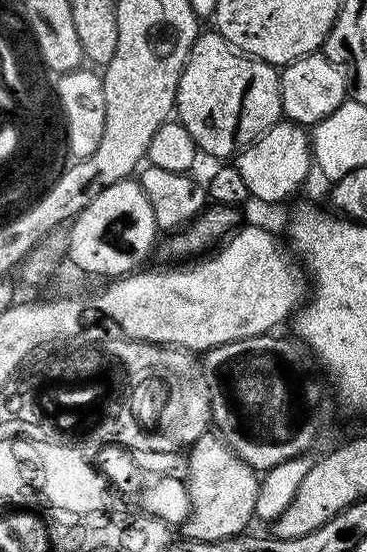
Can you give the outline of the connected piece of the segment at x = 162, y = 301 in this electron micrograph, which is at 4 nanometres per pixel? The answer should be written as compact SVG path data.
M243 224L241 228L230 234L221 245L217 246L209 255L203 256L201 259L191 260L189 263L174 263L171 269L146 269L127 273L124 277L111 280L110 285L98 298L95 299L94 305L111 321L112 324L118 325L117 332L121 336L138 341L148 341L155 345L161 346L178 346L185 350L209 351L217 347L217 345L227 345L233 341L239 341L245 337L260 337L269 334L277 327L281 321L289 322L292 314L303 304L304 293L302 297L302 277L298 274L299 266L292 260L291 254L269 233L266 229L261 229L258 225Z

